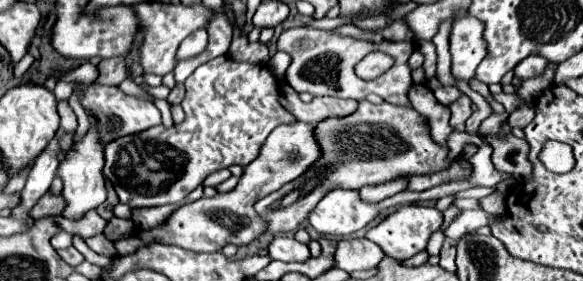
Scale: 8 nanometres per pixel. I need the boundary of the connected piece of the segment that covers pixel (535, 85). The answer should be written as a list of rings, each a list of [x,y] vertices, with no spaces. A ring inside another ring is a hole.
[[[549,62],[542,75],[524,81],[516,93],[526,103],[532,103],[542,91],[552,85],[557,66],[558,64]]]

